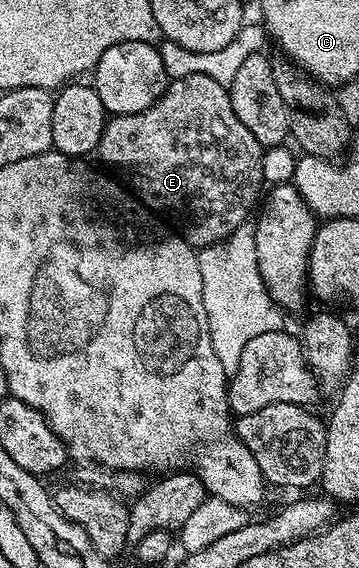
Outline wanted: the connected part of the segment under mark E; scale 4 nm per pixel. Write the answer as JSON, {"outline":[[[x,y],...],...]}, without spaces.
{"outline":[[[204,74],[171,79],[154,106],[138,114],[112,116],[102,130],[98,149],[101,162],[117,168],[128,179],[127,187],[144,207],[157,214],[173,212],[184,223],[182,235],[197,250],[225,240],[253,215],[266,188],[262,170],[264,154],[258,138],[254,138],[254,134],[242,126],[238,114],[234,114],[228,88]]]}

